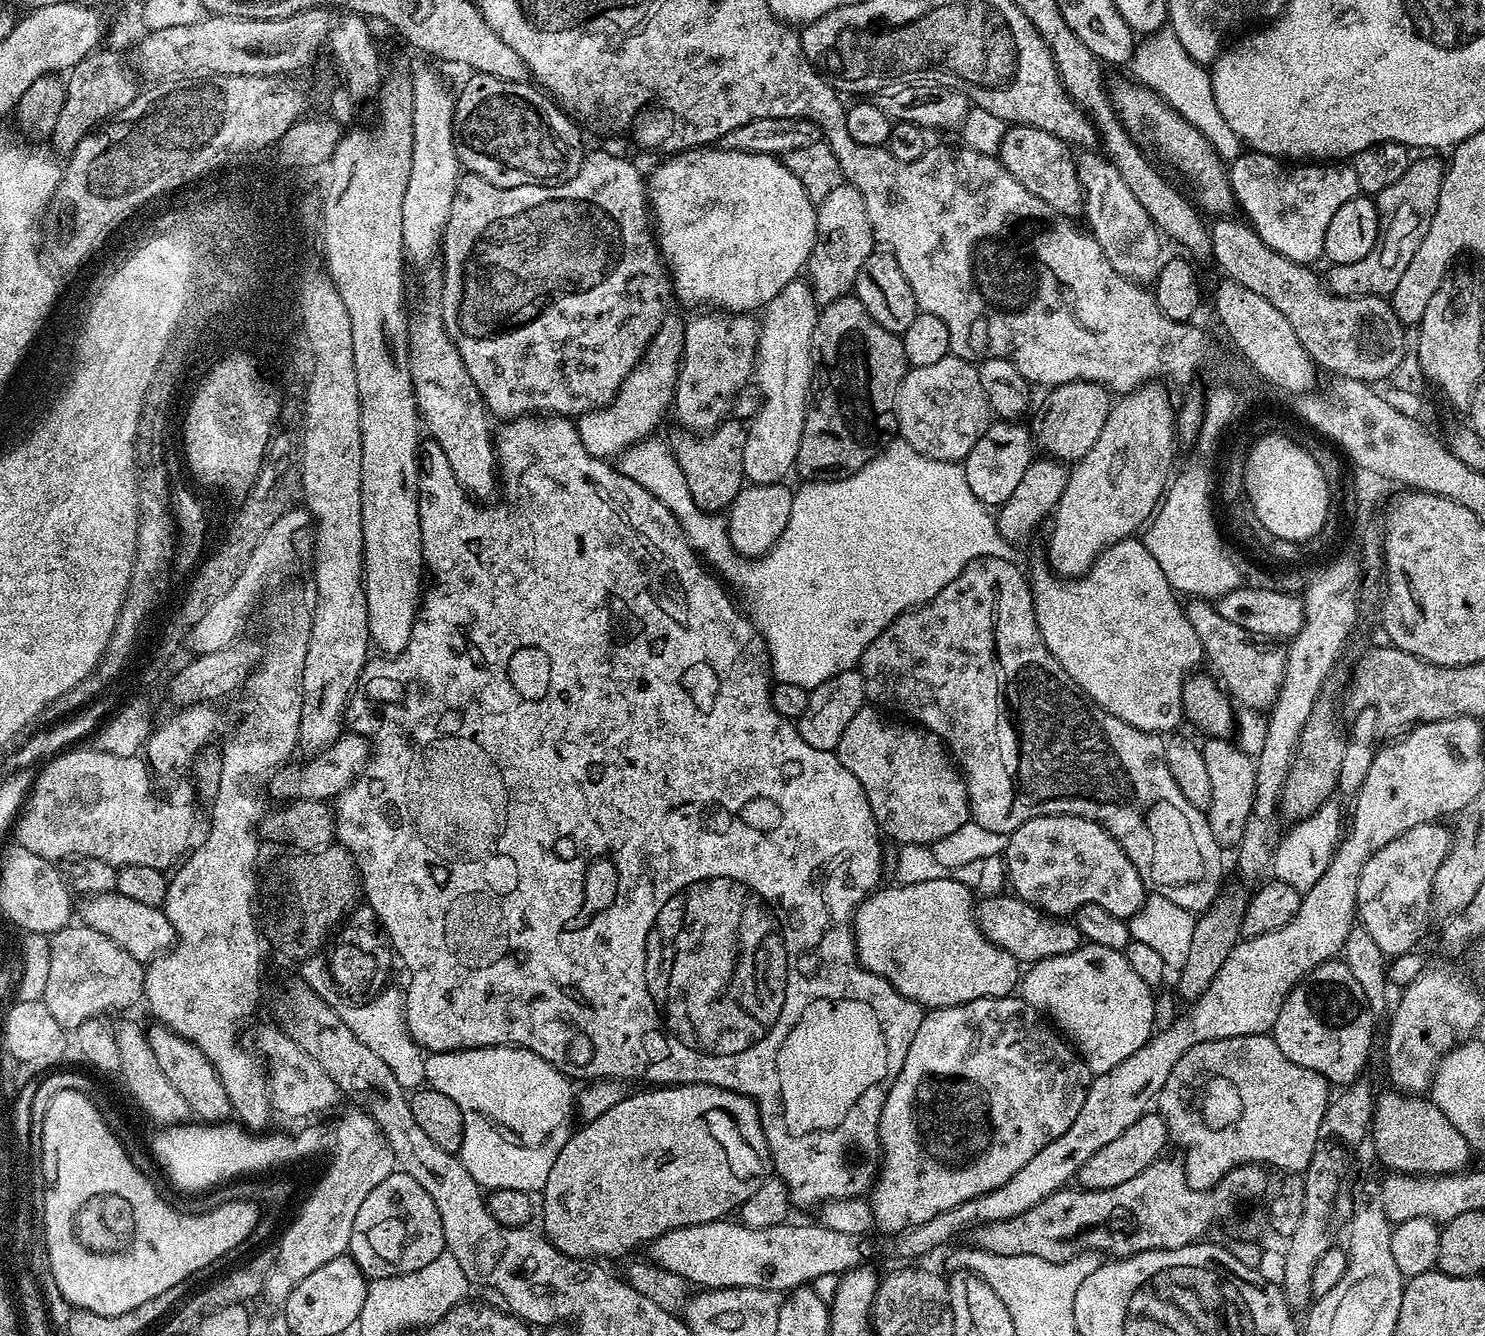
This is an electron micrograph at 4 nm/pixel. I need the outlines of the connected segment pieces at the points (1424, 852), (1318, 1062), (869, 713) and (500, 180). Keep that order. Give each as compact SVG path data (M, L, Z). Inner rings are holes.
M1429 822L1406 830L1397 840L1382 846L1382 850L1378 850L1364 864L1360 875L1362 925L1374 938L1378 949L1384 952L1385 957L1393 958L1413 951L1417 947L1416 943L1423 938L1424 931L1428 928L1428 916L1433 915L1432 883L1434 874L1438 874L1438 866L1442 866L1442 858L1446 858L1450 843L1449 829L1443 828L1440 824L1443 823Z
M1335 959L1319 964L1290 990L1270 1035L1290 1062L1322 1074L1329 1085L1347 1086L1365 1075L1364 1067L1372 1056L1372 1025L1370 1003L1361 983L1345 963Z
M865 706L842 730L835 753L858 778L881 833L897 845L931 846L970 820L968 785L944 742L925 728Z
M485 72L469 77L464 89L455 97L456 110L452 113L456 157L465 173L486 178L486 182L499 188L554 186L578 174L586 155L586 147L580 141L579 130L572 125L573 117L551 95L545 94L535 83L523 80L494 78Z

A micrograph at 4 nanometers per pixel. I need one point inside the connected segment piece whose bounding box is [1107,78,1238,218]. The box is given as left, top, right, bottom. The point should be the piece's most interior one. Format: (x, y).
(1151, 122)

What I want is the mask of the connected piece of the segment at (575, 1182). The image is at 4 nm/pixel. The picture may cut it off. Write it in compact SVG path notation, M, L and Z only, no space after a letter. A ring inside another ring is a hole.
M674 1084L671 1086L652 1086L649 1092L628 1094L616 1106L606 1110L604 1114L588 1123L581 1123L569 1136L566 1146L554 1162L550 1170L550 1178L546 1178L546 1186L542 1189L544 1196L544 1228L547 1236L559 1252L577 1258L604 1258L600 1256L624 1256L636 1247L647 1246L662 1234L682 1226L694 1226L702 1222L714 1222L731 1217L762 1186L764 1180L773 1175L772 1155L766 1142L766 1134L762 1130L760 1112L756 1103L748 1096L738 1094L729 1088L719 1088L713 1084Z

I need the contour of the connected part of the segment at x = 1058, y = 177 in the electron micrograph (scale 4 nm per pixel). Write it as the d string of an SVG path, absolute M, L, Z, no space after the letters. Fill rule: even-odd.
M1025 124L1009 127L1001 140L998 159L1030 194L1042 198L1042 202L1054 206L1063 216L1076 218L1083 213L1084 192L1078 182L1076 156L1073 149L1054 134Z

